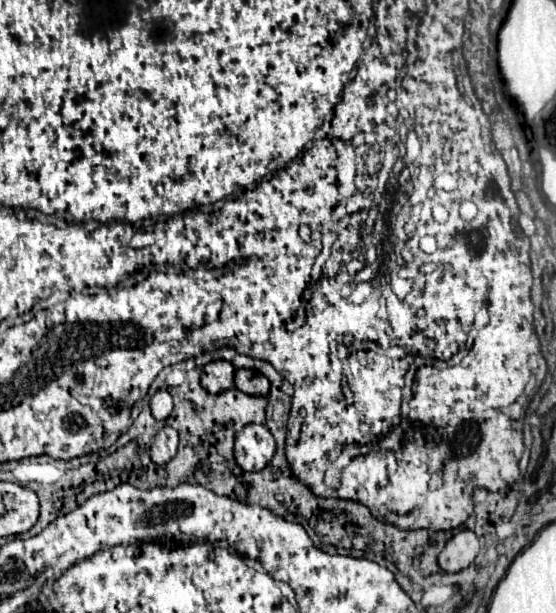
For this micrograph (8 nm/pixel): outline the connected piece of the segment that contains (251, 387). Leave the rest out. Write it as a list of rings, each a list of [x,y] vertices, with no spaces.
[[[236,370],[234,386],[250,396],[268,396],[270,382],[256,370]]]

